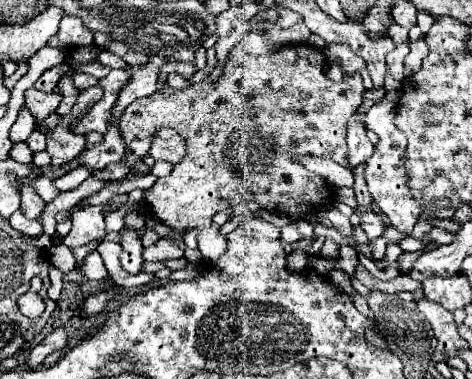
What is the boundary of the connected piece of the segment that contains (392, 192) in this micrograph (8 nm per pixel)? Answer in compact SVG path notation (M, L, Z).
M386 98L376 102L366 114L366 128L372 130L380 138L380 142L374 146L374 154L366 160L364 178L368 182L368 190L370 190L370 196L374 198L374 202L384 210L384 214L390 214L390 224L398 232L410 236L422 210L420 210L420 204L416 202L416 198L412 198L412 194L406 186L406 182L408 182L408 174L406 174L406 168L404 168L406 138L396 128L394 116L396 116L396 104L386 100Z

